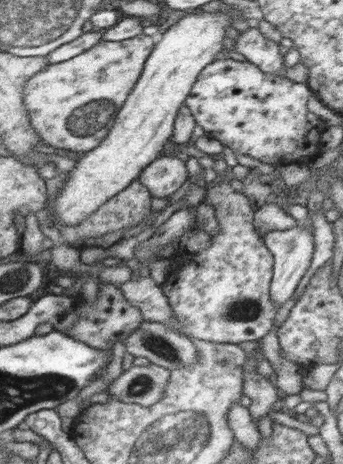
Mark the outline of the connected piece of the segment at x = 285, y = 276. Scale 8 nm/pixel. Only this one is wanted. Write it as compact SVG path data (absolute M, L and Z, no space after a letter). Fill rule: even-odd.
M300 223L288 230L271 230L265 234L264 241L273 256L273 277L269 288L271 302L280 308L296 292L302 276L306 274L306 270L311 265L315 249L313 228L312 226L303 227Z

